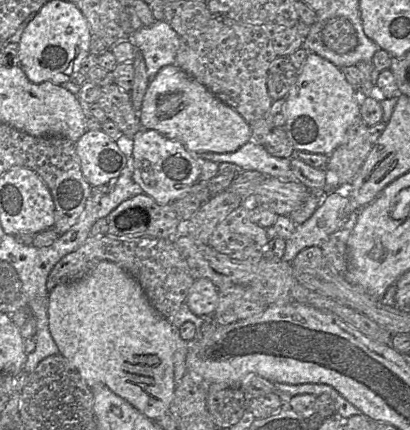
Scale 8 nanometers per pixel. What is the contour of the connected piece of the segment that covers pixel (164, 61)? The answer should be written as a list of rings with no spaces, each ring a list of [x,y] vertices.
[[[165,20],[133,31],[128,41],[143,55],[150,80],[162,67],[175,64],[180,47],[180,36]]]

